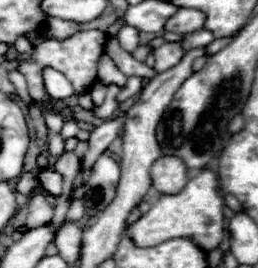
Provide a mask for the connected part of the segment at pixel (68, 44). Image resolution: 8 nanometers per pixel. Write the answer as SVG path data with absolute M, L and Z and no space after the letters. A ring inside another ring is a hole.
M90 29L90 31L76 31L74 35L70 35L70 37L62 39L62 41L58 41L58 39L46 39L40 45L36 45L36 49L34 49L34 53L30 57L18 61L18 71L28 81L28 93L30 93L30 97L36 99L36 101L52 103L56 109L78 105L78 95L84 93L86 89L90 89L98 81L98 61L100 61L102 53L104 53L106 39L108 39L108 35L104 31ZM46 67L52 67L52 69L64 73L66 79L72 83L76 95L66 97L66 99L52 99L46 93L46 89L44 89L44 77L42 77L42 73L44 73Z

